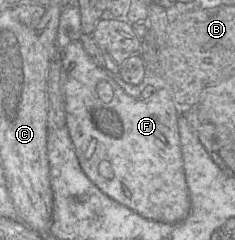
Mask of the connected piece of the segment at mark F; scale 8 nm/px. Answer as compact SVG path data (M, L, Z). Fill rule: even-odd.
M74 40L62 50L62 86L65 96L66 127L73 141L80 166L88 178L108 197L128 207L140 216L163 223L176 223L182 221L190 212L190 195L186 183L184 164L181 152L180 137L178 131L179 106L173 100L167 88L157 88L156 93L149 99L142 100L128 95L110 77L104 67L97 65L84 50L79 40Z

